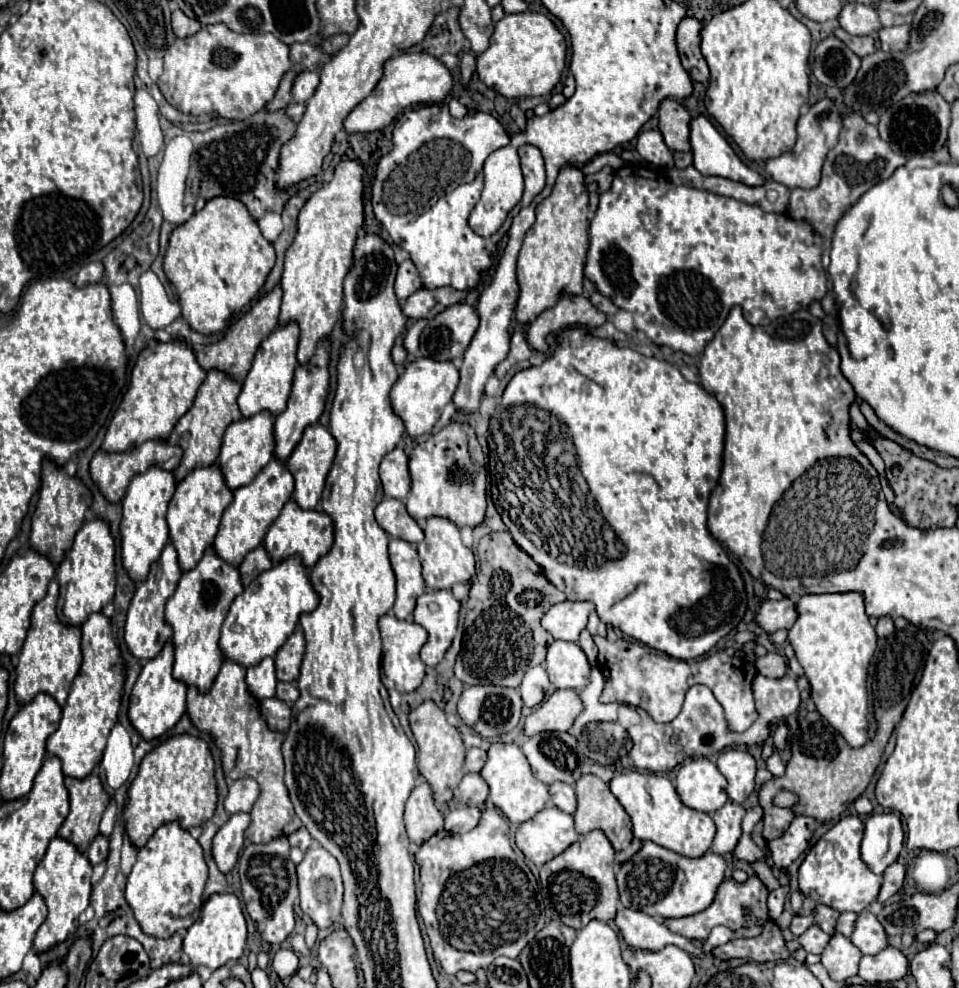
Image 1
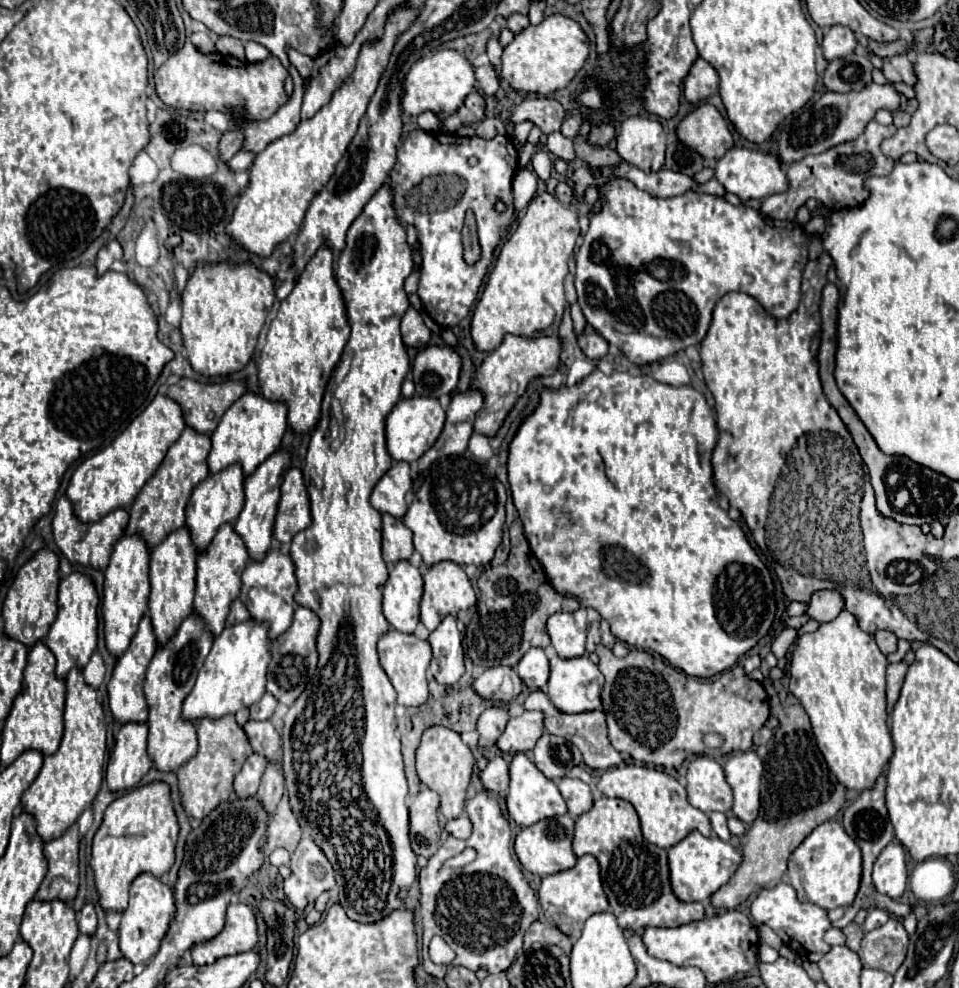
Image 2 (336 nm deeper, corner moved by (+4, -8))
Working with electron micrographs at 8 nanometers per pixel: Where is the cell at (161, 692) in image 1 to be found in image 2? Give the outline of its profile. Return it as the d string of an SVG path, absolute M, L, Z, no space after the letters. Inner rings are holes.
M127 722L115 734L115 748L109 754L107 786L109 790L129 790L149 772L153 760L147 754L147 724Z

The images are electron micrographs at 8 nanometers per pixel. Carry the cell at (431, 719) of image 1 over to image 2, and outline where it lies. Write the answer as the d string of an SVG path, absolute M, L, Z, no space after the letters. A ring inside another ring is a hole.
M429 726L423 732L421 744L417 748L417 776L419 780L439 794L439 812L445 818L457 818L463 812L465 790L473 772L473 754L461 742L461 736L445 726Z

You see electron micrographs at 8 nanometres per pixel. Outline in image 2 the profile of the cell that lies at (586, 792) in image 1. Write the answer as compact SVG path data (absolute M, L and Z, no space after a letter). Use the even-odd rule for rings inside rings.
M597 798L593 808L581 814L575 822L573 852L577 856L593 854L599 860L601 882L619 926L631 932L641 932L647 926L675 928L693 920L703 920L705 908L701 902L681 902L671 892L667 852L639 836L641 830L635 808L619 798Z

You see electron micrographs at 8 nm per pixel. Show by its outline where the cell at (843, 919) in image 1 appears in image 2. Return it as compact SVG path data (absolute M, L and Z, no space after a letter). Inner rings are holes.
M873 908L873 910L867 914L867 918L865 918L863 932L871 932L873 928L877 928L877 926L885 924L887 920L889 920L889 914L887 914L885 910L881 910L881 908Z

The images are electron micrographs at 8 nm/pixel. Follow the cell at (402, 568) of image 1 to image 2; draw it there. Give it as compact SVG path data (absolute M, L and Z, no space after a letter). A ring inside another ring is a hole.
M407 560L397 562L383 586L383 614L399 632L413 632L419 622L423 578Z

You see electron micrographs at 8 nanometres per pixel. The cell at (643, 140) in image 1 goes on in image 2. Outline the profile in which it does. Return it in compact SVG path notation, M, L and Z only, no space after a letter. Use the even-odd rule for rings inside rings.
M627 118L617 136L617 152L621 158L643 172L657 172L665 162L667 136L663 126L653 118Z

